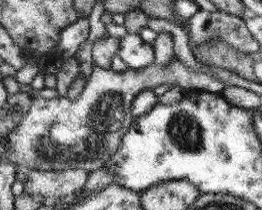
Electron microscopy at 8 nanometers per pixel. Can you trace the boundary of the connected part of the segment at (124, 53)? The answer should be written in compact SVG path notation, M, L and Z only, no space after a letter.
M127 32L119 41L116 50L127 69L139 70L153 62L152 44L145 43L138 34Z

